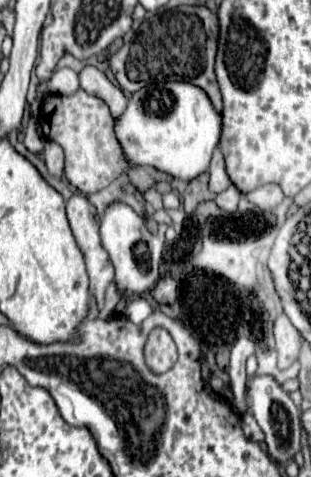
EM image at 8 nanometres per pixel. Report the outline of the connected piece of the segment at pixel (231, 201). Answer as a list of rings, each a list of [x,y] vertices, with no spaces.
[[[230,186],[228,190],[224,190],[216,196],[216,204],[226,212],[234,212],[238,206],[238,200],[240,200],[240,192],[234,186]]]

